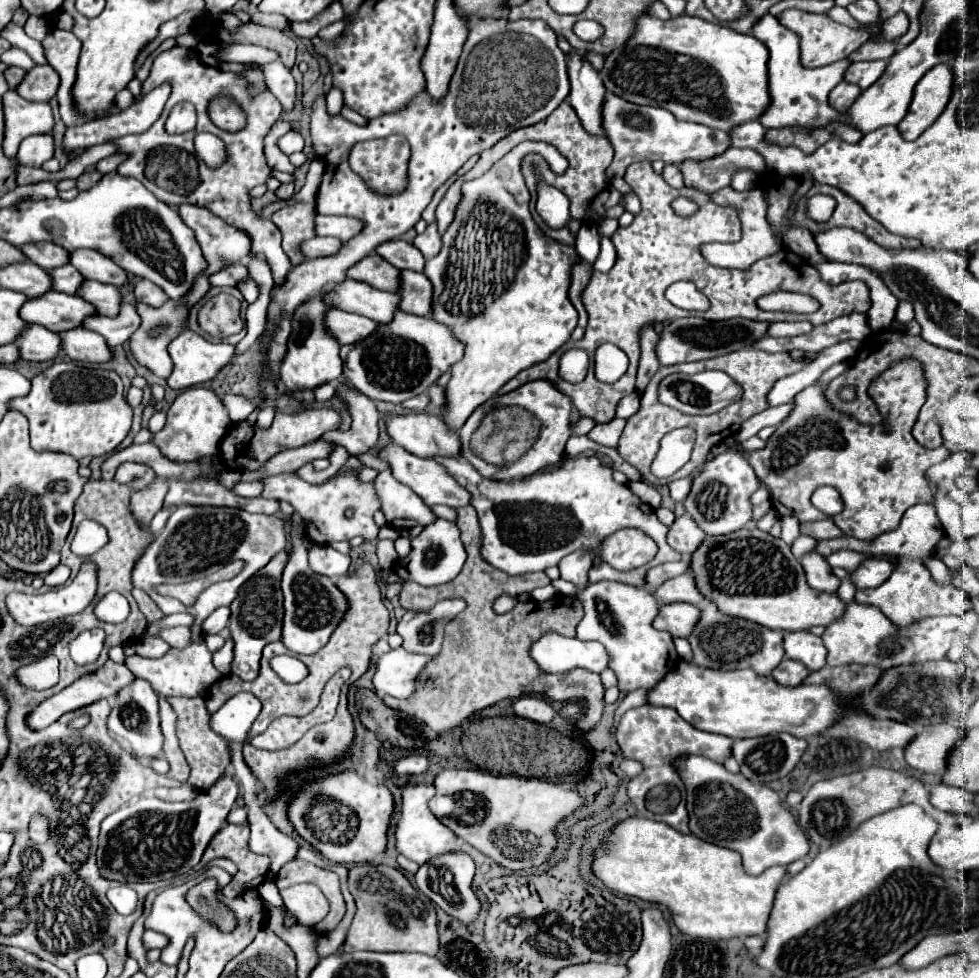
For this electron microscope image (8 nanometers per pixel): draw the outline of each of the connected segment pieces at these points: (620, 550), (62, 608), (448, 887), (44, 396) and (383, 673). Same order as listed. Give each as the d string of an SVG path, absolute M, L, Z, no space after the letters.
M622 528L608 536L597 551L614 569L629 571L648 564L656 556L658 546L648 534L642 534L642 530Z
M84 564L80 568L78 576L70 584L66 584L64 588L58 588L58 590L52 590L52 592L46 592L46 594L12 592L12 594L8 594L6 604L8 604L8 610L18 624L36 626L36 624L48 622L48 620L58 620L58 618L66 618L66 616L82 612L94 600L94 594L96 594L96 566Z
M454 850L450 854L442 854L440 858L434 858L422 864L416 872L416 886L420 892L424 892L432 902L436 902L450 916L454 916L456 920L464 924L470 924L480 910L480 902L470 888L472 878L474 878L474 862L470 854L466 854L464 850Z
M58 362L58 364L52 364L48 370L36 374L32 378L32 392L24 398L12 400L10 410L18 410L28 418L34 450L62 452L78 460L84 456L94 458L94 456L112 454L120 446L120 442L126 438L132 424L132 408L124 400L120 376L114 370L82 368L82 366L76 366L74 362Z
M404 648L390 650L376 662L372 678L374 690L394 698L408 698L414 692L414 676L426 666L426 662L430 662L430 656L410 654Z

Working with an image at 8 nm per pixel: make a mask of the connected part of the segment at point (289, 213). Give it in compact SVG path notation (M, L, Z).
M296 204L296 206L280 208L272 214L274 224L280 228L284 236L282 248L290 256L292 264L300 264L304 260L302 254L298 254L298 244L316 236L314 216L316 216L314 204Z

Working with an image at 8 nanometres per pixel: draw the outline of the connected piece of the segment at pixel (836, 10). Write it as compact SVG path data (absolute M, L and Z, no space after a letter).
M834 6L832 10L828 10L826 12L832 20L836 20L836 22L842 22L842 24L846 24L846 26L852 26L852 28L856 28L856 26L860 26L850 14L848 14L848 10L846 8L840 8L840 6Z

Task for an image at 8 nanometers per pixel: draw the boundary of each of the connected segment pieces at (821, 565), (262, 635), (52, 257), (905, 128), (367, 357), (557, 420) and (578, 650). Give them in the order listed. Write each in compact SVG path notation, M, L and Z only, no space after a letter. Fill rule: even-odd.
M812 552L812 554L806 554L802 560L800 560L804 572L806 572L806 580L808 580L808 586L814 588L814 590L820 590L820 592L828 592L828 594L836 594L838 588L840 588L840 580L832 574L832 568L828 566L828 562Z
M278 552L262 570L258 570L258 574L254 574L254 578L250 578L248 582L242 584L242 588L238 590L238 596L230 604L232 614L230 614L228 630L230 630L230 638L234 642L234 660L232 660L230 672L242 680L250 682L258 676L262 648L268 642L280 640L282 614L284 614L280 578L282 578L282 570L284 570L286 562L288 562L288 554Z
M36 242L36 244L26 244L20 246L22 254L26 254L26 258L34 264L38 264L44 270L52 270L58 266L64 266L68 262L68 250L64 250L62 246L56 244L48 244L48 242Z
M938 64L922 76L914 88L908 114L898 124L904 140L916 140L944 112L950 90L954 90L954 70L948 64Z
M398 310L392 322L378 324L378 330L350 346L340 348L344 362L344 376L348 382L372 400L402 404L426 392L444 372L452 368L464 356L464 346L452 336L452 332L428 316L414 316Z
M534 380L534 382L528 382L528 384L524 384L524 386L520 386L520 388L512 390L512 392L508 392L508 394L498 394L498 396L490 398L488 402L484 402L482 406L478 406L478 408L472 412L472 416L466 420L466 424L460 428L462 458L464 458L466 462L470 462L470 464L472 464L482 476L486 476L486 478L498 476L498 472L500 472L502 468L488 466L484 460L478 460L478 458L470 452L470 436L472 436L472 432L478 428L478 422L482 420L482 416L484 416L488 410L492 410L494 406L510 406L510 404L522 406L522 408L534 412L534 414L542 420L542 432L540 432L540 438L536 440L536 444L530 448L530 452L526 452L526 456L524 456L522 460L518 460L518 462L514 462L514 464L508 466L508 476L510 476L510 478L524 478L524 476L530 476L530 474L534 474L536 470L540 470L540 468L544 468L544 466L548 466L548 464L554 464L554 462L562 460L566 442L568 442L568 438L572 436L572 432L570 432L572 400L570 400L566 394L558 392L558 388L556 388L552 382L548 382L548 380Z
M558 632L542 634L530 646L530 658L544 674L560 674L584 668L600 674L608 666L608 654L600 642L566 638Z

